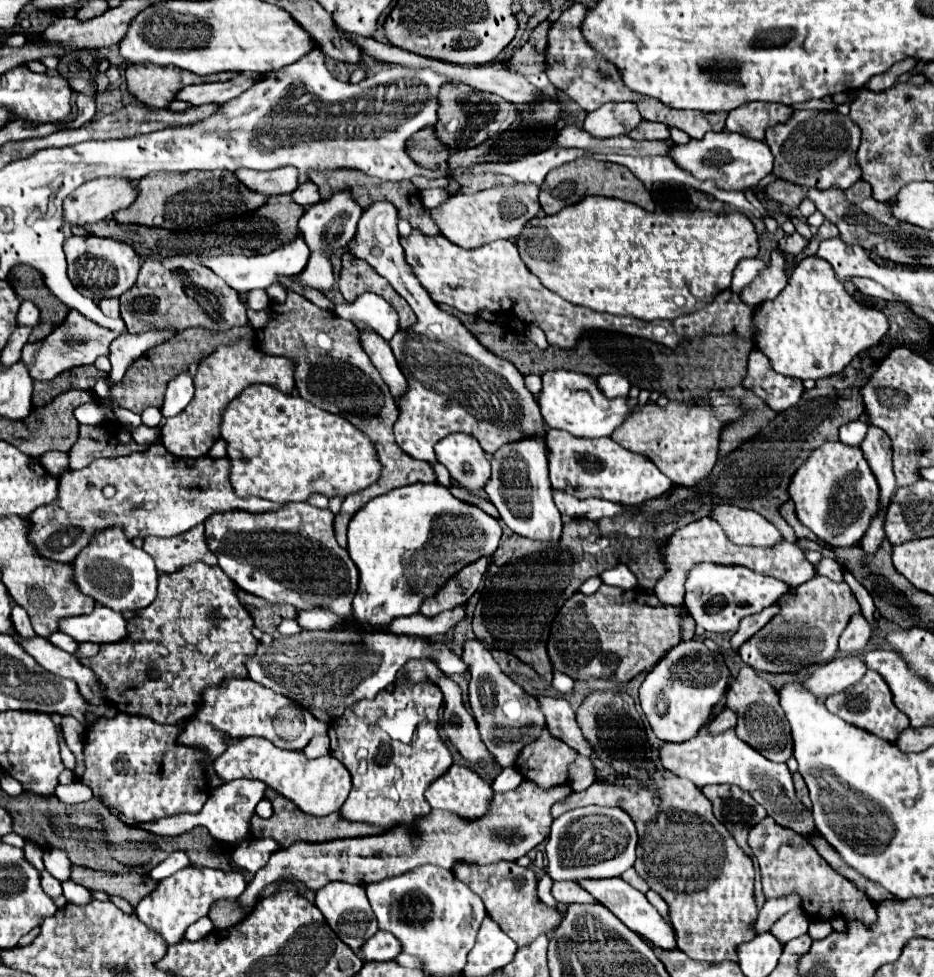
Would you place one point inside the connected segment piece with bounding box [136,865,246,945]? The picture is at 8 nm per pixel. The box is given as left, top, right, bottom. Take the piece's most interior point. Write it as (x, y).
(179, 900)

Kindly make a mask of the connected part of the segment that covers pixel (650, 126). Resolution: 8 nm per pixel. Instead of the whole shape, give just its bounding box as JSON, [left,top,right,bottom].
[626,121,668,141]

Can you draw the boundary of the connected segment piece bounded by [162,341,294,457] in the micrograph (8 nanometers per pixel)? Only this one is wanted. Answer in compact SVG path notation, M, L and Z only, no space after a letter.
M238 341L232 345L220 345L210 357L198 365L194 375L194 399L176 417L166 419L162 429L162 445L178 457L204 457L210 447L220 439L218 425L222 423L222 409L234 397L250 385L274 385L282 393L292 393L294 389L294 363L284 357L268 357L250 341Z

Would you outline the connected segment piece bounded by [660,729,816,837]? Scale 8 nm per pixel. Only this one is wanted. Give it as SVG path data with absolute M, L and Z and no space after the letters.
M728 729L726 733L718 733L718 735L710 735L702 731L698 733L698 737L682 745L662 743L660 759L668 771L672 771L678 777L690 779L698 789L702 789L708 783L738 785L740 789L748 791L768 811L768 815L776 823L790 827L804 837L816 833L810 811L804 809L804 805L796 799L794 785L792 785L792 773L788 771L786 763L772 763L766 757L762 757L762 753L758 753L754 747L738 739L736 729Z

